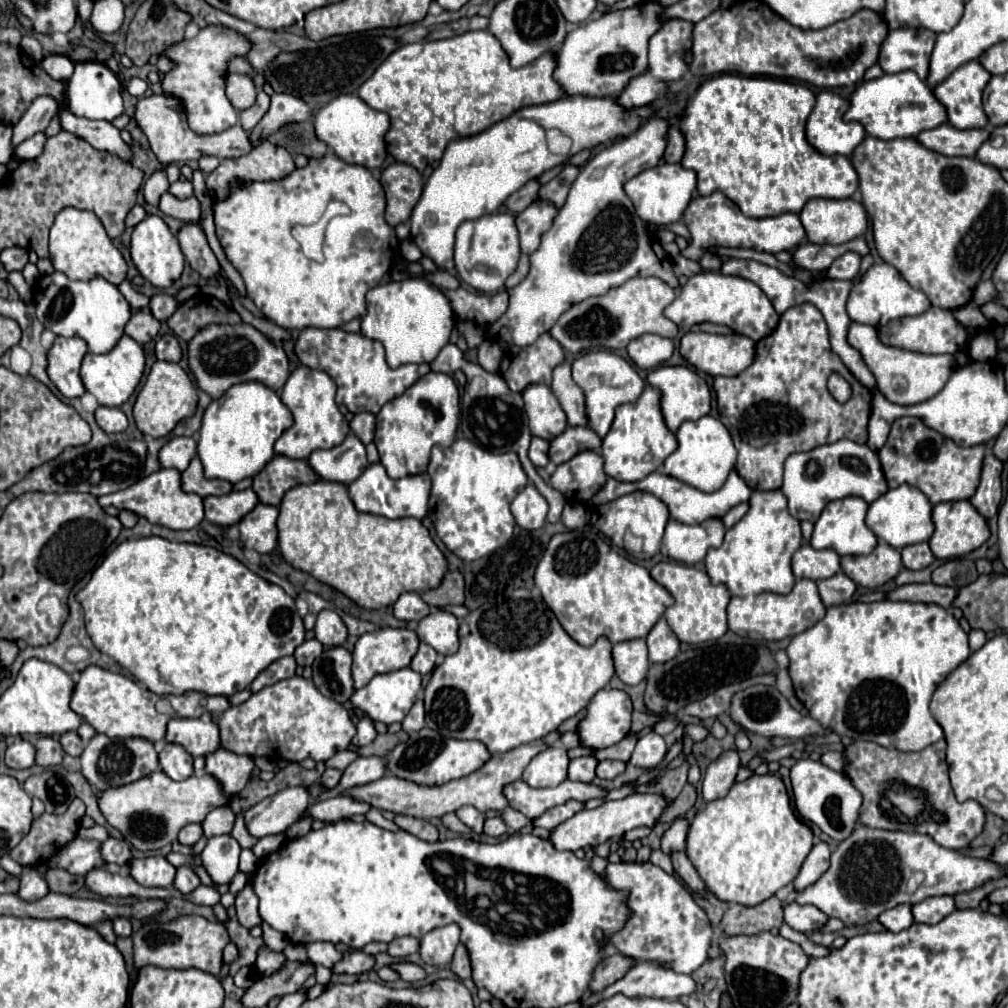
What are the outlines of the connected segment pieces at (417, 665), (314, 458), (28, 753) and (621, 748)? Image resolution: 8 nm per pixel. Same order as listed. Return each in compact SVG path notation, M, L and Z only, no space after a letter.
M420 643L420 649L418 649L418 653L414 655L410 667L412 667L414 671L418 671L420 675L426 675L426 673L430 673L430 671L434 669L436 657L438 657L438 653L436 653L432 647L428 647L426 643Z
M348 433L344 443L332 449L314 451L308 457L308 463L324 481L348 485L354 479L358 479L362 471L368 467L366 447L354 433Z
M18 739L6 749L6 765L10 769L28 769L34 765L34 745Z
M624 737L618 745L614 747L608 747L608 749L600 749L600 751L594 751L594 757L596 759L618 759L618 761L630 761L630 755L634 751L634 745L636 745L636 737Z

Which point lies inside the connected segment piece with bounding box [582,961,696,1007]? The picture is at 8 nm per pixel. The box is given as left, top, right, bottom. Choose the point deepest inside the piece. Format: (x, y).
(645, 979)

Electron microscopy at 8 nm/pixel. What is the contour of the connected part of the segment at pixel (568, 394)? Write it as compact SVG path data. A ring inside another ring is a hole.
M562 363L554 369L554 381L552 381L552 393L560 401L562 409L568 415L568 425L588 425L588 415L586 415L586 403L584 403L584 393L582 389L574 383L570 375L570 365Z

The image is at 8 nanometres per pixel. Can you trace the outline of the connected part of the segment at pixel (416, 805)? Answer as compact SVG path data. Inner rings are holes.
M520 745L520 747L512 749L512 751L496 753L482 769L478 769L478 771L474 771L474 773L470 773L466 777L448 781L444 785L436 785L436 787L420 787L418 783L408 783L408 779L396 779L396 775L386 775L386 777L382 777L378 781L372 781L372 783L348 789L344 793L354 797L354 799L358 799L358 801L370 803L372 807L376 807L380 811L386 809L386 811L392 811L392 813L402 813L402 815L420 817L420 819L442 817L446 813L452 813L452 811L460 809L462 805L472 805L472 807L476 807L482 813L494 809L494 811L502 811L506 825L512 827L514 831L518 831L518 829L530 825L530 819L508 807L508 801L502 795L502 787L512 783L512 781L518 781L522 777L524 767L542 749L546 749L546 745L538 745L538 747L534 747L534 745Z

